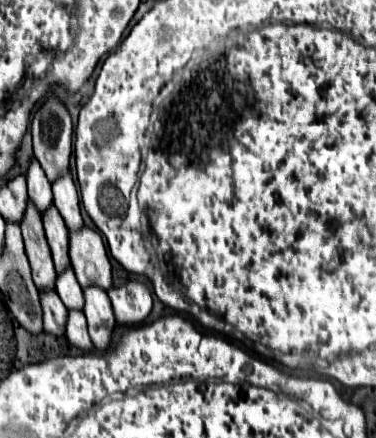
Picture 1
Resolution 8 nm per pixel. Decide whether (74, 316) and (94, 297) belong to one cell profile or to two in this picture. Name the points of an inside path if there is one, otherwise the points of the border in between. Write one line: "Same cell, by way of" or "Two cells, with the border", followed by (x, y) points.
Two cells, with the border (83, 312), (88, 323), (88, 332), (91, 341), (93, 342), (95, 351)

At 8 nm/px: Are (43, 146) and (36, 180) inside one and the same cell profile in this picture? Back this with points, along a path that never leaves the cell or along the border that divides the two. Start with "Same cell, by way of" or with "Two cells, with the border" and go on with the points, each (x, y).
Two cells, with the border (34, 158), (36, 158), (38, 164), (41, 166), (41, 169), (43, 169), (43, 171), (45, 172), (47, 179), (52, 184)

